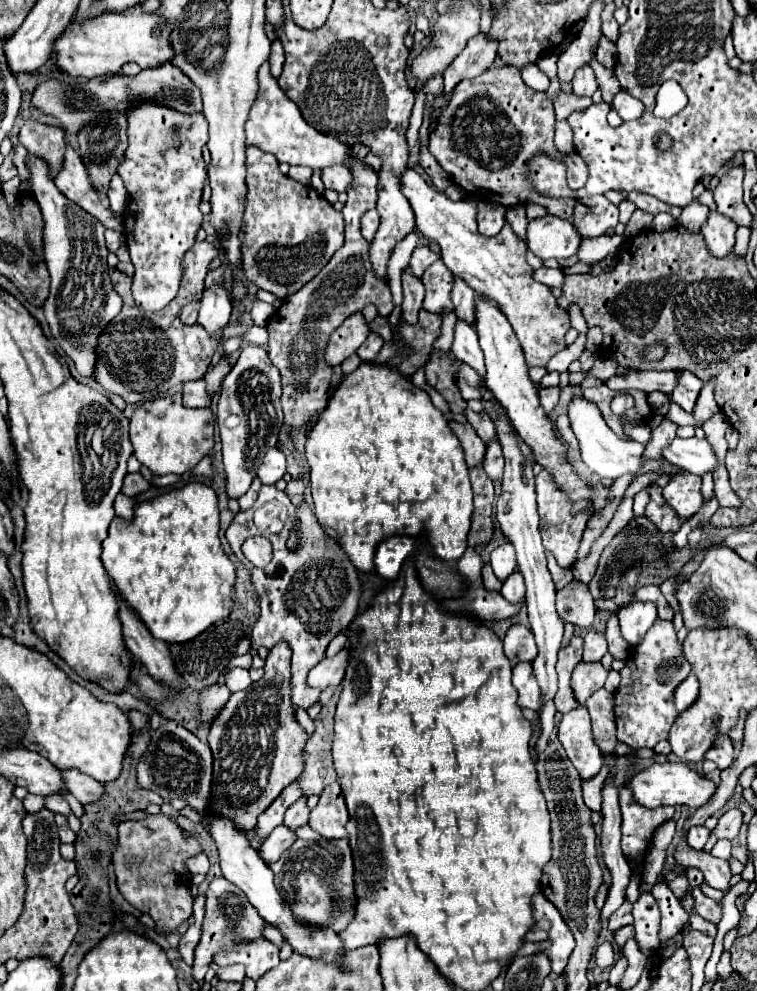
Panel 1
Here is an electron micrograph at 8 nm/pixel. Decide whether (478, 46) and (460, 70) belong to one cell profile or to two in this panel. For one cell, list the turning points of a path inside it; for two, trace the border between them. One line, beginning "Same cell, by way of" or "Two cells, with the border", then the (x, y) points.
Same cell, by way of (466, 56)

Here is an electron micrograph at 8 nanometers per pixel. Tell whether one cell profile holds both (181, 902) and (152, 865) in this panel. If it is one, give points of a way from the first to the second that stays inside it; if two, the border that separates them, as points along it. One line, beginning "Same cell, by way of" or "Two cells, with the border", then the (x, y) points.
Same cell, by way of (171, 883)

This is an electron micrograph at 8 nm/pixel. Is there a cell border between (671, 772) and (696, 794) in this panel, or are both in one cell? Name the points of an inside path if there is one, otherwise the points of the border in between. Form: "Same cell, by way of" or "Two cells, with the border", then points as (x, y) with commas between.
Same cell, by way of (682, 780)

